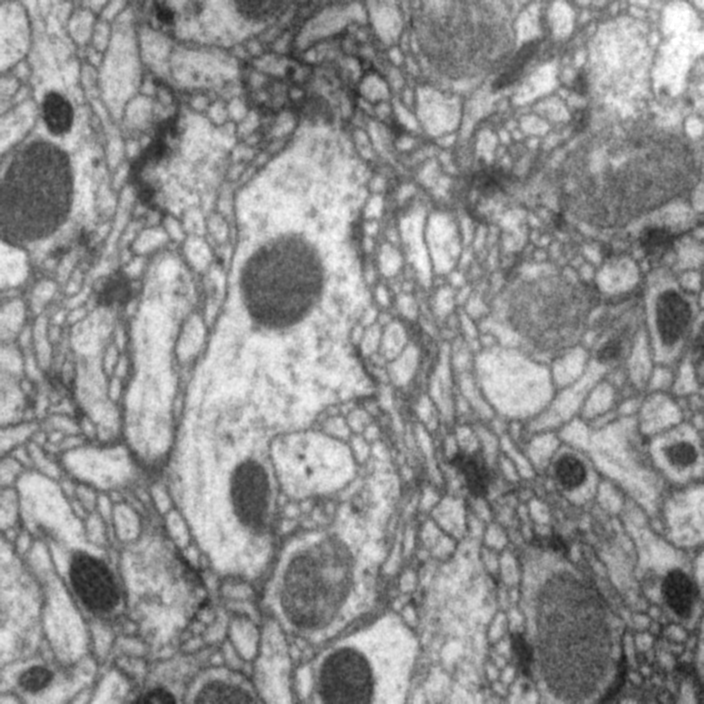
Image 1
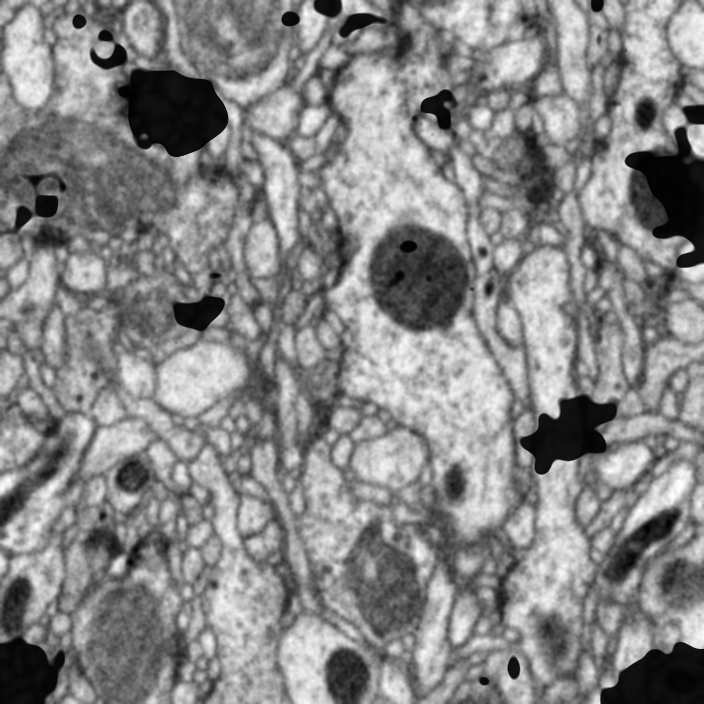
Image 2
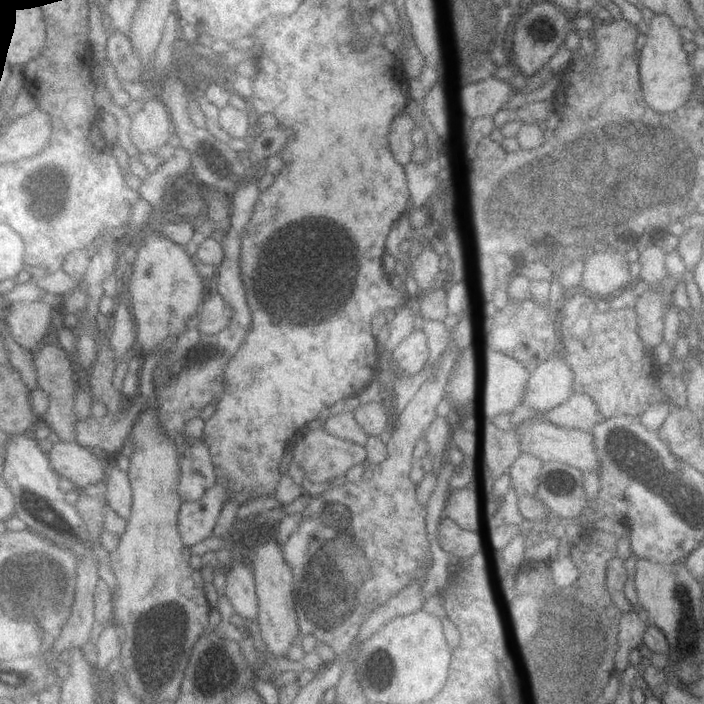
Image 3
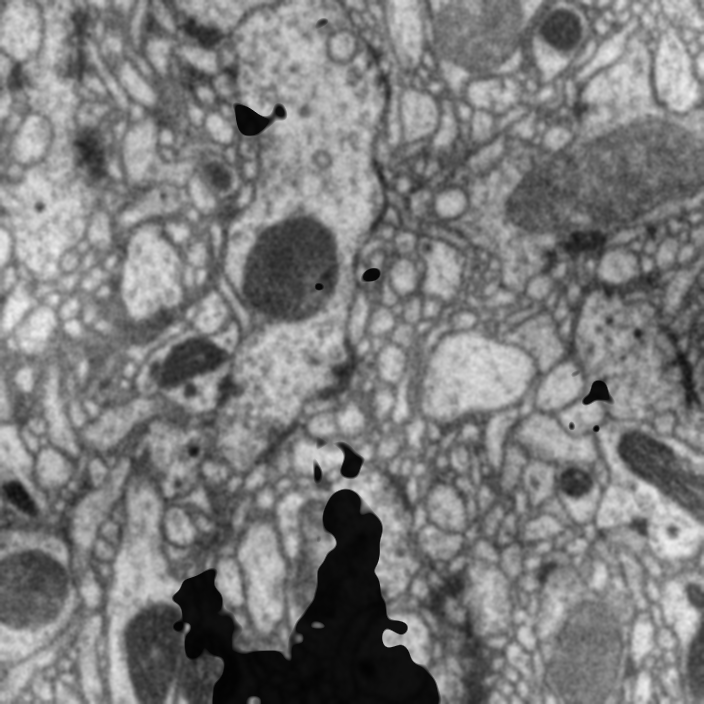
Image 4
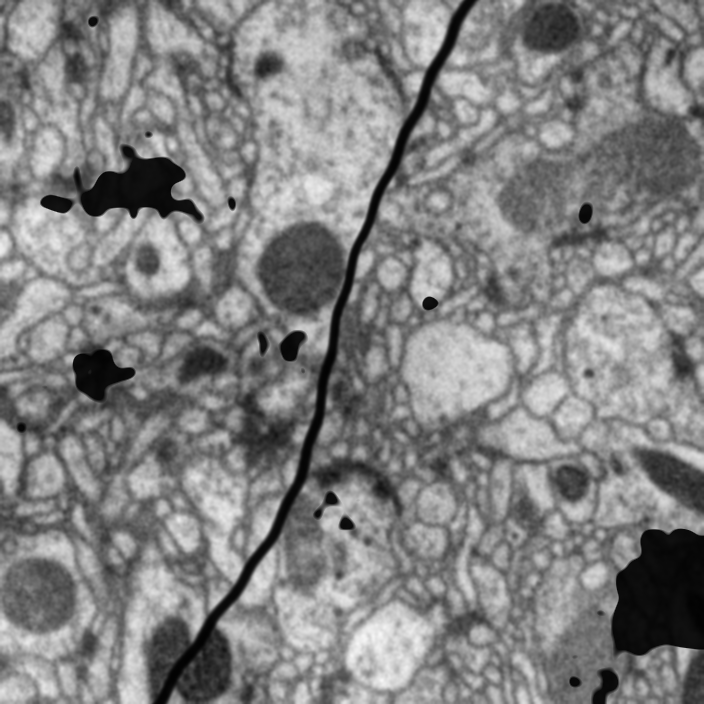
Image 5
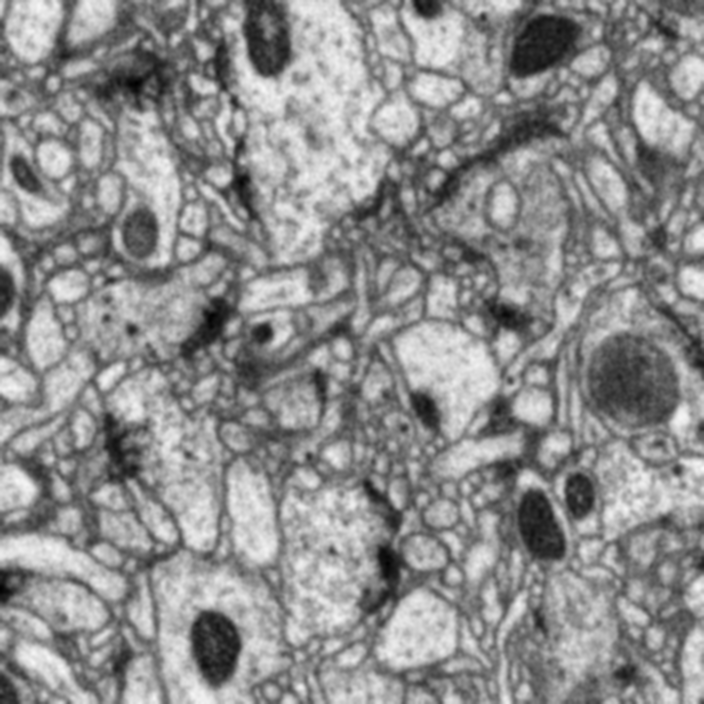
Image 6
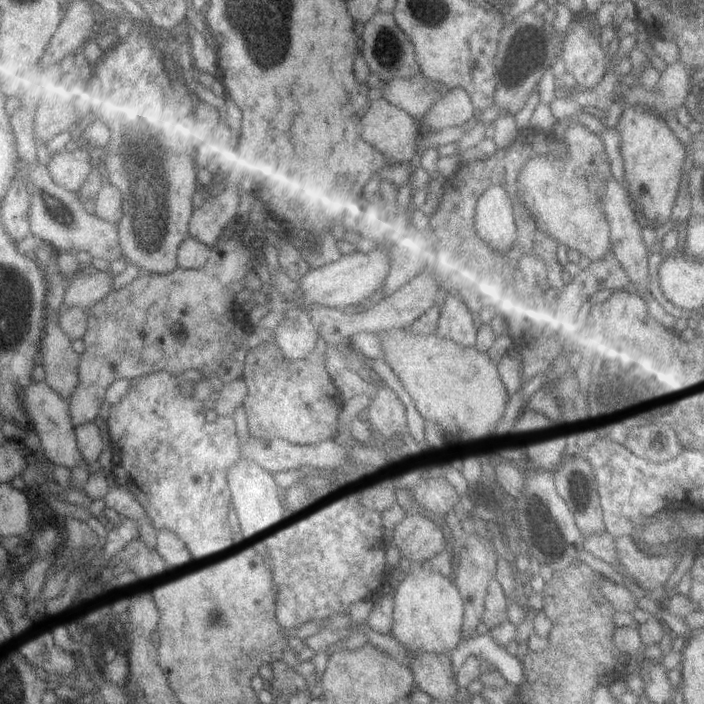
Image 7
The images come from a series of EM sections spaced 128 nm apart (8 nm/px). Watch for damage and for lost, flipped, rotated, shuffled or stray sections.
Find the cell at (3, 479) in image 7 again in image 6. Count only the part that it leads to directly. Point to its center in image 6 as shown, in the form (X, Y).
(165, 320)

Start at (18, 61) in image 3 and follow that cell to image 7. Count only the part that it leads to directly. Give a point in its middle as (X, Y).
(30, 15)

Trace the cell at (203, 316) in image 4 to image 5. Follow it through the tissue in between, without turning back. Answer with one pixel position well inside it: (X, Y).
(235, 308)

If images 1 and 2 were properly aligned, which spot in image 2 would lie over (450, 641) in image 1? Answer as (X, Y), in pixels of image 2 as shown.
(253, 641)

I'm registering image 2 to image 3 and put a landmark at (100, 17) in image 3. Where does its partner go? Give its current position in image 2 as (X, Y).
(610, 18)

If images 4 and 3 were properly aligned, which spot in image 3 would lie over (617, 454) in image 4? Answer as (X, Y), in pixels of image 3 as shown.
(604, 456)

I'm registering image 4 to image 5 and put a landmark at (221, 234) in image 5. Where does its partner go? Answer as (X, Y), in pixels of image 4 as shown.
(214, 231)

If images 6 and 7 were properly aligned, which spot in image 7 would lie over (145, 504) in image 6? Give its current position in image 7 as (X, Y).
(158, 525)

